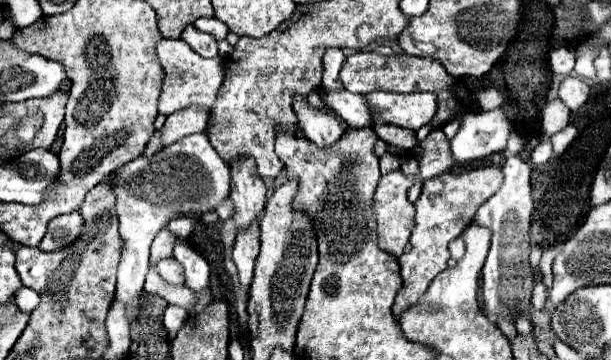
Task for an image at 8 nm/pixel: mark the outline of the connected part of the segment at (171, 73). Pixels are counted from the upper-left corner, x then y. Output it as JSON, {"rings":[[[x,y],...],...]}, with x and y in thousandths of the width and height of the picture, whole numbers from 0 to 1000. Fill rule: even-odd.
{"rings":[[[265,108],[255,125],[255,147],[259,147],[265,192],[272,203],[265,264],[262,264],[262,281],[259,281],[259,314],[275,325],[275,319],[282,319],[295,303],[308,303],[314,292],[334,297],[344,314],[340,353],[347,353],[347,286],[354,281],[354,253],[360,247],[360,231],[367,225],[367,169],[363,169],[363,158],[334,164],[324,147],[318,147],[308,131],[308,119],[301,119],[298,108],[285,108],[285,114],[282,108]]]}

